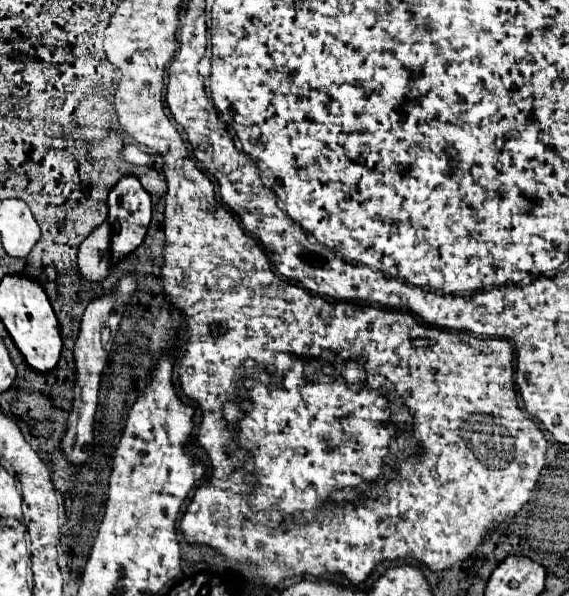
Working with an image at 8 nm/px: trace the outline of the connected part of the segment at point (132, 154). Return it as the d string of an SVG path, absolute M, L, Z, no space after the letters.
M127 145L121 155L125 161L129 161L133 165L151 165L153 163L153 157L149 153L145 153L143 149L139 149L137 145Z

